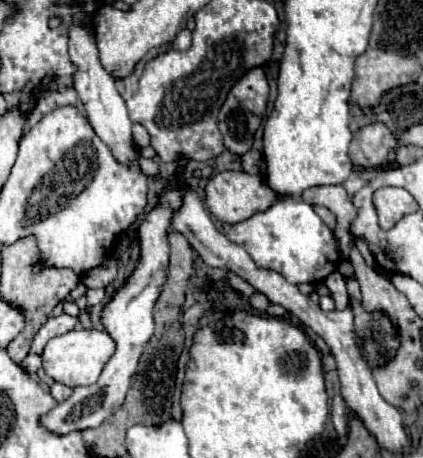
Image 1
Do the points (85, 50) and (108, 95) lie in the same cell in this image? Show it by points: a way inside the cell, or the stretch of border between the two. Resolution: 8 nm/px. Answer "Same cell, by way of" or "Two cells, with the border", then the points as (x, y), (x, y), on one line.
Same cell, by way of (96, 70)

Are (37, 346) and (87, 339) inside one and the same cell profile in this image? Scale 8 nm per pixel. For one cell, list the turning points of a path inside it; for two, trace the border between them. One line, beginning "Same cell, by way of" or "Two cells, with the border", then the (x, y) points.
Two cells, with the border (41, 353), (52, 338), (57, 338), (78, 327)

